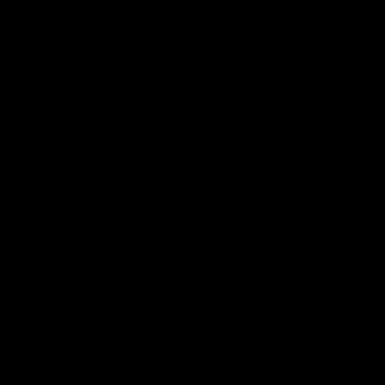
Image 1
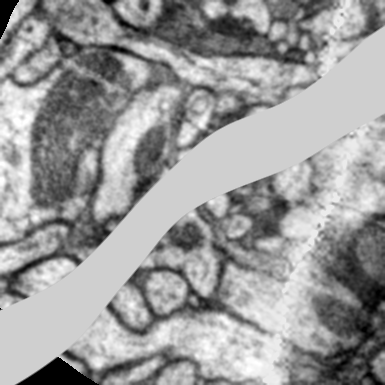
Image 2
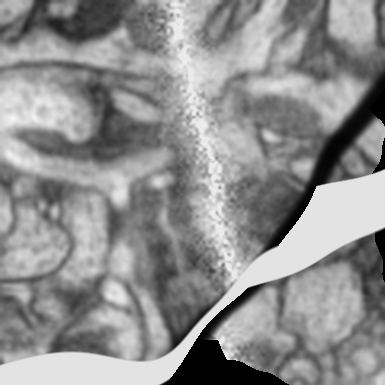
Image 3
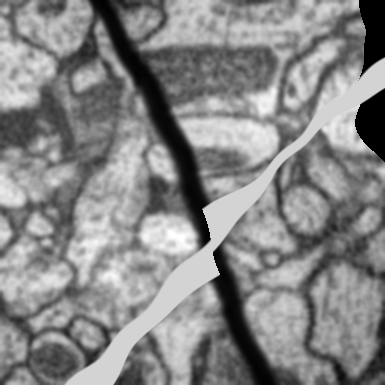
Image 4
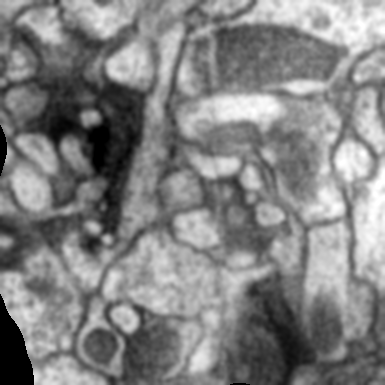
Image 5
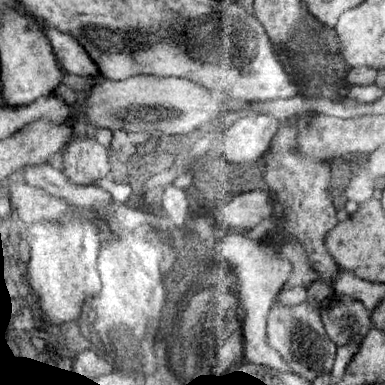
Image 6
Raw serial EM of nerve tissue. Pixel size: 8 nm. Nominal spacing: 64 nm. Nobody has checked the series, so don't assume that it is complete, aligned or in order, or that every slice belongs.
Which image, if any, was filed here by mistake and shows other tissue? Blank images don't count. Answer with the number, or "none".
none

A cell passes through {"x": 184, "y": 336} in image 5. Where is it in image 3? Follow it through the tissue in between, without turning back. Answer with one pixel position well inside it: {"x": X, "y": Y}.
{"x": 103, "y": 345}

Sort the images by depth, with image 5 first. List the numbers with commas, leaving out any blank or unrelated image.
5, 2, 4, 6, 3

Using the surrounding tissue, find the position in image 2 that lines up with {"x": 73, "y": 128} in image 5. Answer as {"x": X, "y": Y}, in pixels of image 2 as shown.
{"x": 231, "y": 0}

